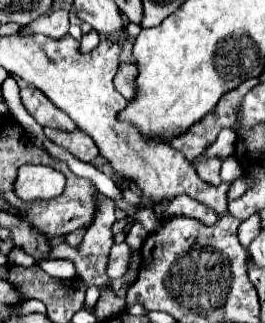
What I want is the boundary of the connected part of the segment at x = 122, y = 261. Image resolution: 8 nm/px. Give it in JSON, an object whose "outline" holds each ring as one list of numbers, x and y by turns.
{"outline":[[126,243,114,245,110,255,108,255,108,265,106,265,106,275,110,279,118,279,126,273,128,263,131,261,132,249]]}

